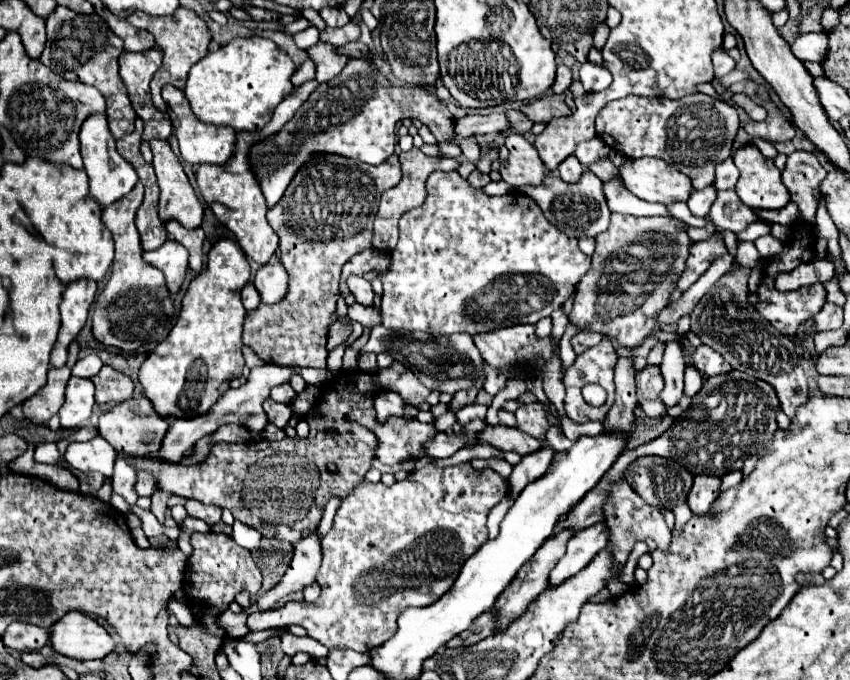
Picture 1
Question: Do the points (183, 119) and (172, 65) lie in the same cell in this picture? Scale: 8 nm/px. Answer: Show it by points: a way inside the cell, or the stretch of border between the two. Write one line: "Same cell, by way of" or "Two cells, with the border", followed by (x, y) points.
Two cells, with the border (167, 112), (167, 104), (163, 101), (161, 89), (165, 85), (171, 84), (183, 90)

